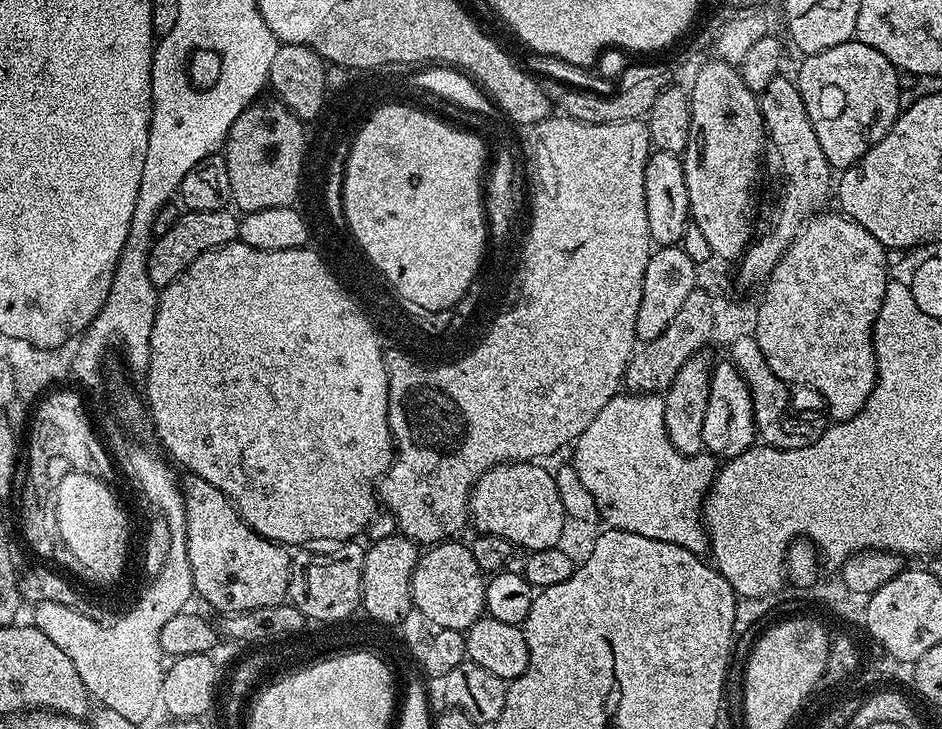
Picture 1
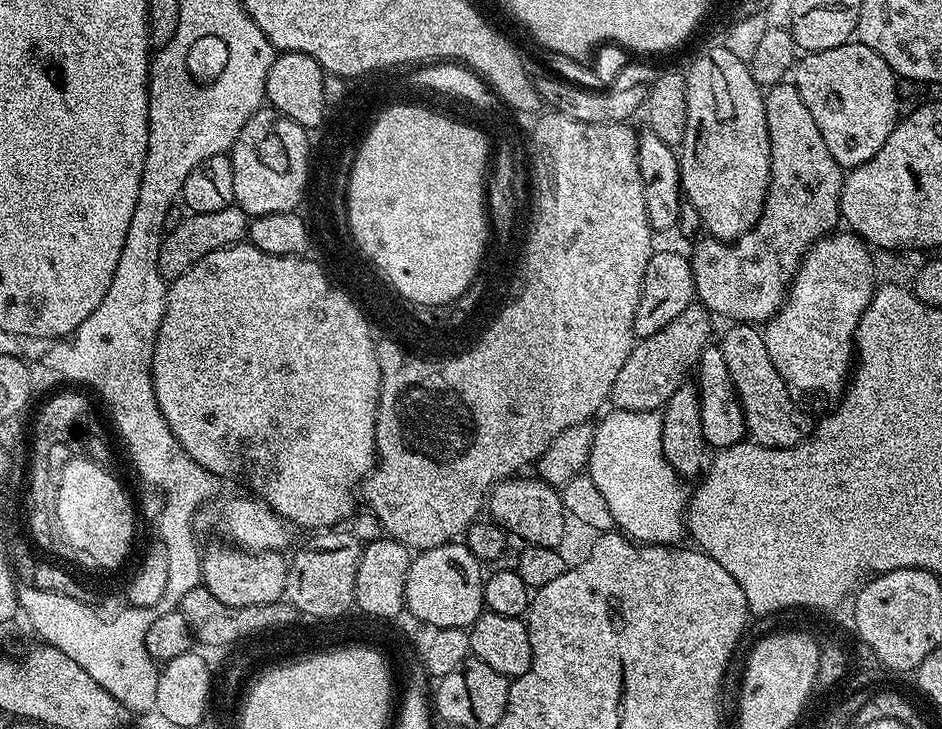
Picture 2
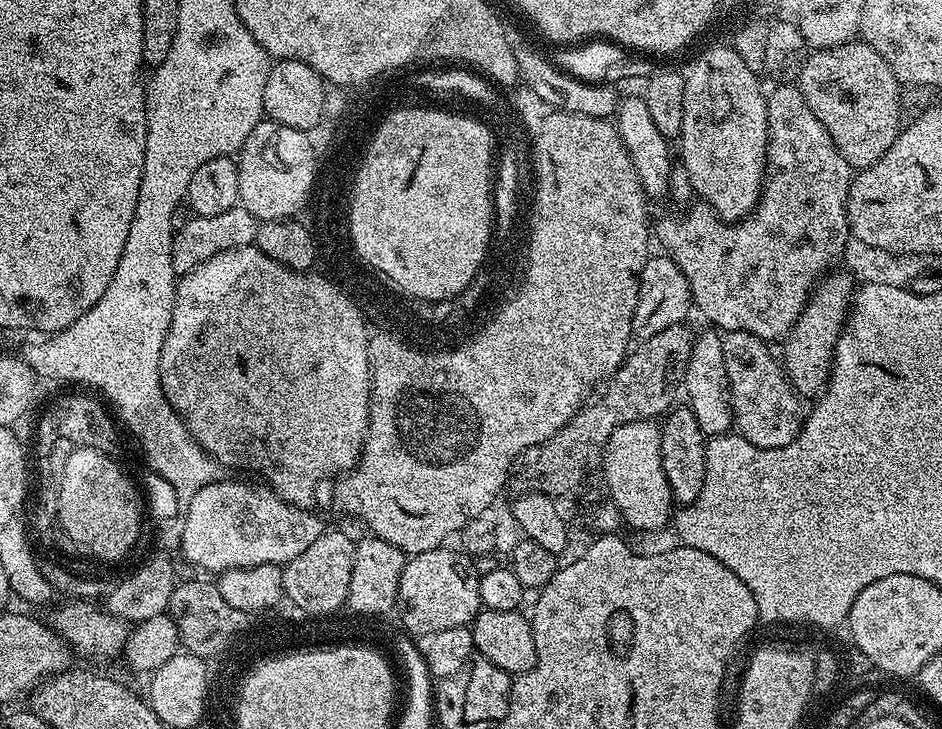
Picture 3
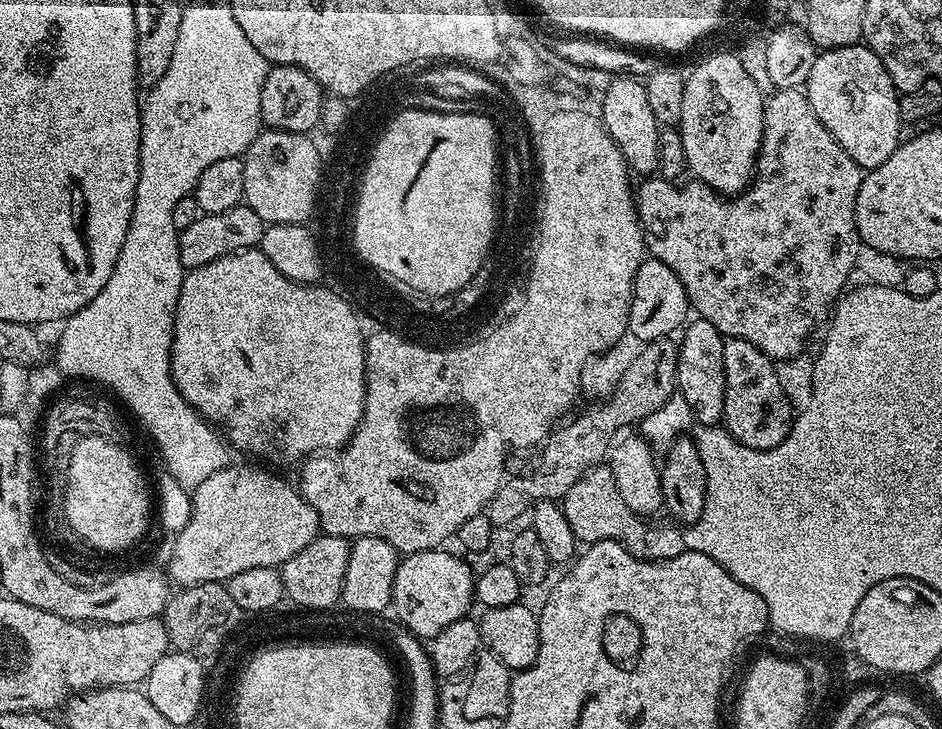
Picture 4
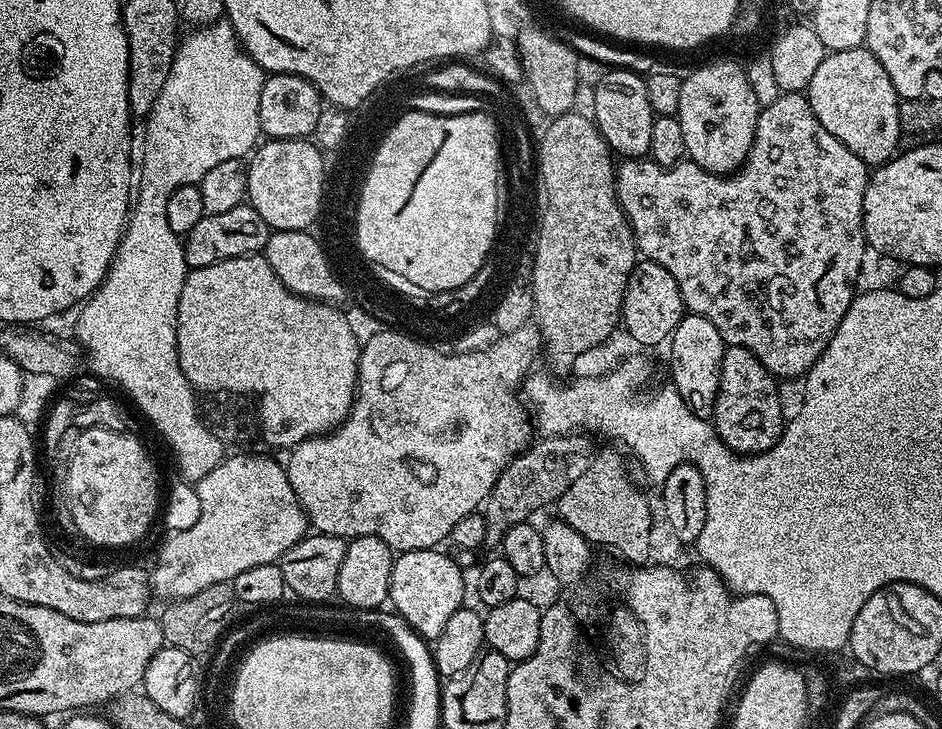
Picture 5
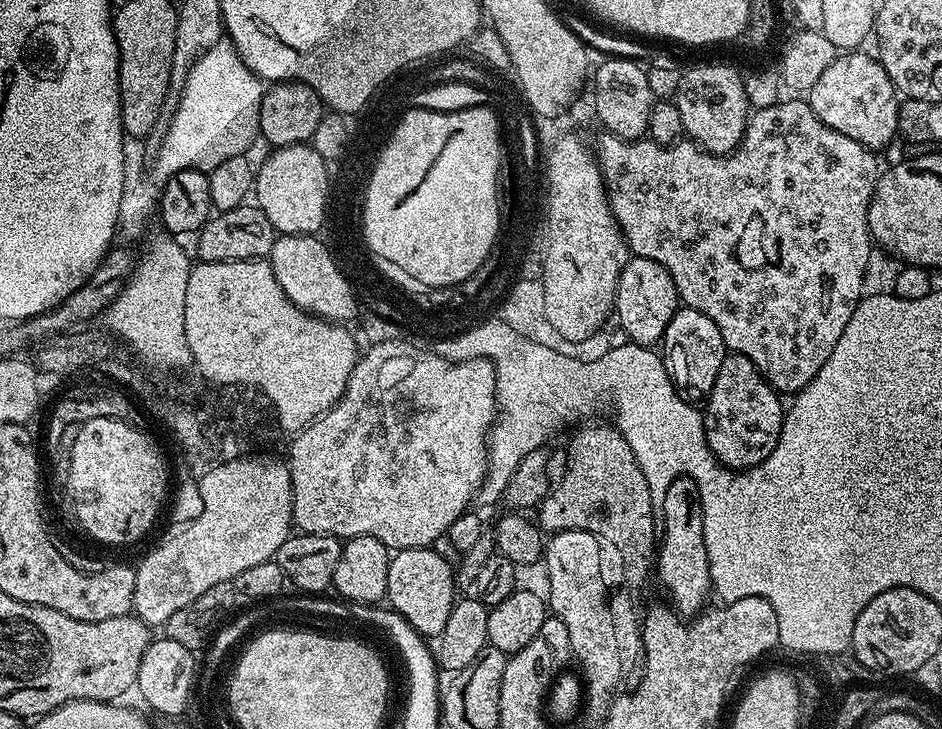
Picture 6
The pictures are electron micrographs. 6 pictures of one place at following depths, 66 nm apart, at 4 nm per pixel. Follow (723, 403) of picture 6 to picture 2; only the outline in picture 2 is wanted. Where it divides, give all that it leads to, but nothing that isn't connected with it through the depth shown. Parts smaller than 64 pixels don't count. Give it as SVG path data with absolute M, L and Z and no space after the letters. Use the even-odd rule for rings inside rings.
M739 322L733 323L729 328L732 329L718 340L718 347L722 350L722 358L726 358L726 370L730 370L732 385L736 387L736 394L740 397L741 406L744 407L744 426L747 435L764 448L792 448L796 444L801 444L803 440L808 439L814 427L813 421L808 421L807 414L786 393L780 392L785 391L786 385L780 379L774 362L770 362L763 331L755 324ZM755 380L760 383L760 389L757 392L752 389L752 383Z

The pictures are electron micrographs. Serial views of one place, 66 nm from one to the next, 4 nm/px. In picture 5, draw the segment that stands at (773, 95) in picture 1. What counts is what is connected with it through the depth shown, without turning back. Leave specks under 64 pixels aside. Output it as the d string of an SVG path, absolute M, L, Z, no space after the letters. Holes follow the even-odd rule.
M784 92L774 102L763 105L760 116L756 120L756 133L752 149L743 165L729 175L708 172L695 161L684 158L679 164L664 167L651 158L624 158L619 161L616 170L616 197L622 206L624 216L636 239L639 255L645 260L658 262L662 270L666 270L678 282L678 290L684 299L685 309L691 315L706 318L706 322L714 322L718 334L722 334L725 345L734 348L745 348L766 366L766 370L777 378L783 376L803 377L818 362L818 358L826 350L830 338L834 338L834 330L838 330L838 322L846 314L852 304L852 297L858 292L858 270L862 263L862 254L866 249L864 238L864 195L868 185L870 166L854 150L842 146L818 118L814 118L814 110L810 106L807 95L799 92Z

